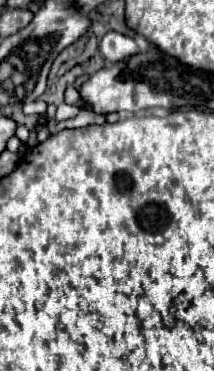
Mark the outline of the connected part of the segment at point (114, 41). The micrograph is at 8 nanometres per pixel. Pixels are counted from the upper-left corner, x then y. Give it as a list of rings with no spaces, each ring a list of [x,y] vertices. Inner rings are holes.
[[[108,31],[100,43],[100,51],[102,57],[110,63],[116,63],[118,59],[124,59],[128,55],[136,55],[138,53],[138,45],[134,43],[132,37],[116,33],[116,31]]]

